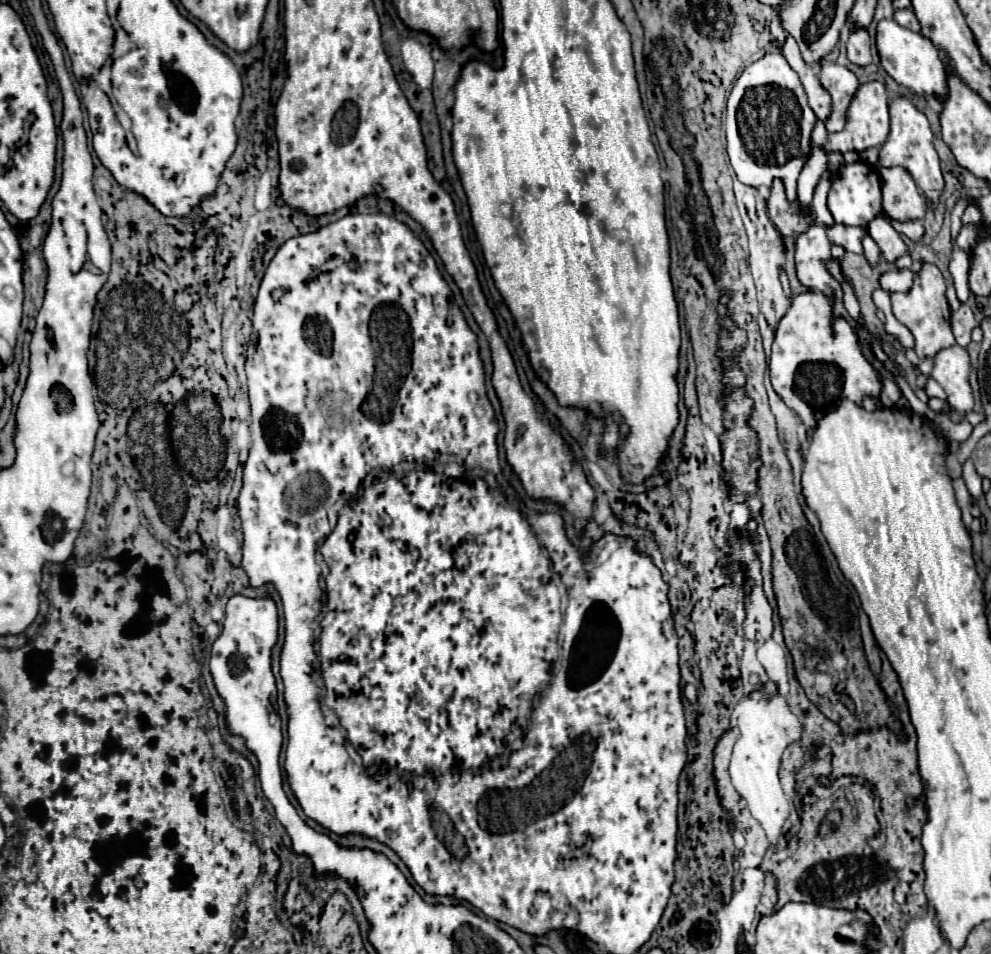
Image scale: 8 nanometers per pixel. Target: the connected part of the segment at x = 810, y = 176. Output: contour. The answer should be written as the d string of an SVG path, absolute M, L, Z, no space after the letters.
M813 146L813 154L807 160L807 166L805 166L803 174L799 176L799 198L797 198L797 204L801 208L811 208L813 192L815 192L815 186L821 180L823 172L831 172L831 170L839 168L841 162L843 162L841 154L827 154L823 150L819 150L817 146Z

